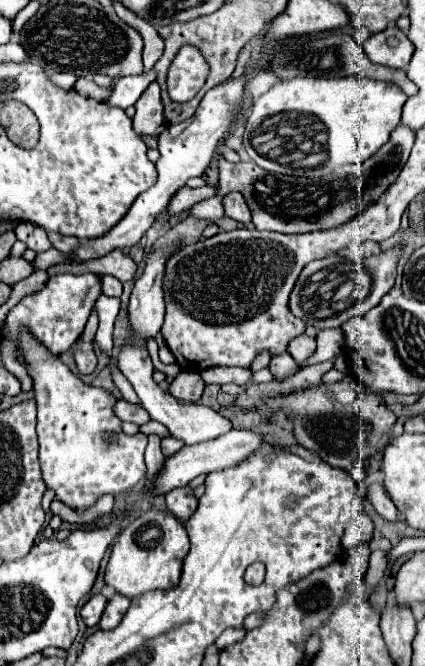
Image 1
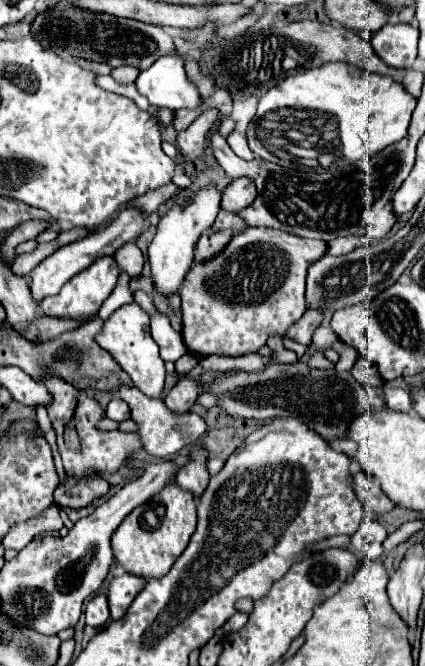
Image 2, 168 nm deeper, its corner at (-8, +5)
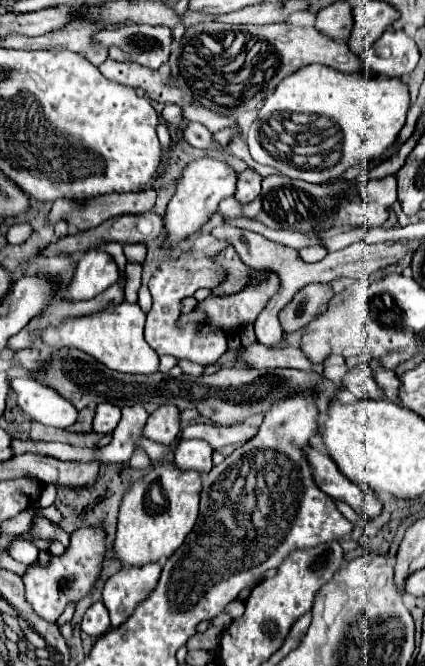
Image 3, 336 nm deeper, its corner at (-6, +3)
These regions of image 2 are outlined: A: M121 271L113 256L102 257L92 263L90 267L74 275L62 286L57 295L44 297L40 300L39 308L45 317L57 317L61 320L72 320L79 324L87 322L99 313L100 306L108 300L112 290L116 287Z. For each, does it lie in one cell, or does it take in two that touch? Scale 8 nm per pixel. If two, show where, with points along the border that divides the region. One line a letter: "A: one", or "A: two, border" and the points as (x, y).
A: one

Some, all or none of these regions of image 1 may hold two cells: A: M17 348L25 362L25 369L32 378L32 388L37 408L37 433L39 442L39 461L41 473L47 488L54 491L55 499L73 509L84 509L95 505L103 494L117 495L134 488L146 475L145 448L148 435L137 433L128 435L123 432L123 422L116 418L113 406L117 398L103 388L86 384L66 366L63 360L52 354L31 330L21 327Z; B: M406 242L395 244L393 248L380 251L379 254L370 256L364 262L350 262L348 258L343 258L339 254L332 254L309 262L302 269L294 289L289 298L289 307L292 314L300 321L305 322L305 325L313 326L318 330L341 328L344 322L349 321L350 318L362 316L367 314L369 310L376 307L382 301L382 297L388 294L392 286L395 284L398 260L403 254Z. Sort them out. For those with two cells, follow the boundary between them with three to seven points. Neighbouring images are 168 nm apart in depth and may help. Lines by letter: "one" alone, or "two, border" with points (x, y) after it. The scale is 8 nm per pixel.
A: one
B: one

